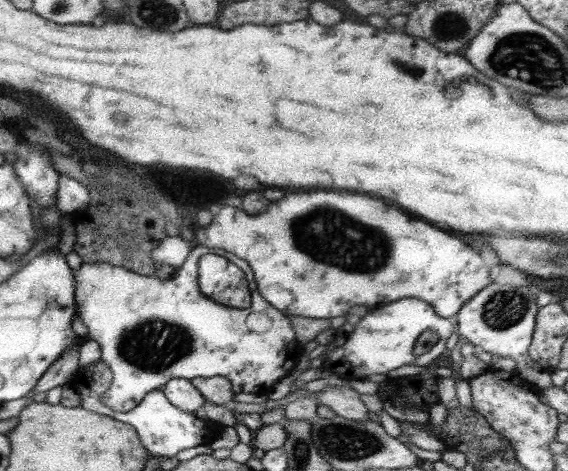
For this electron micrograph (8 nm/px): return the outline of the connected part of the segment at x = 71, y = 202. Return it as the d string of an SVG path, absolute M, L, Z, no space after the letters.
M60 173L56 194L56 207L61 214L84 209L89 206L90 200L91 197L85 184Z

